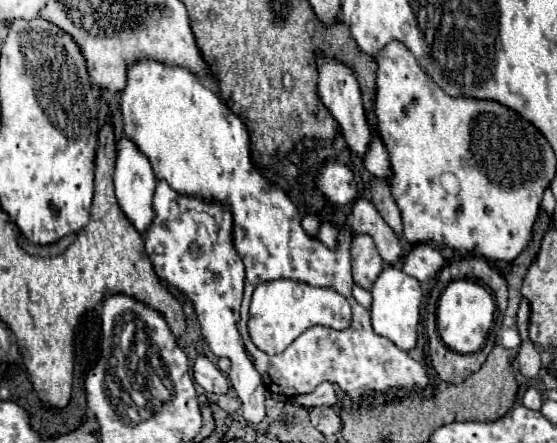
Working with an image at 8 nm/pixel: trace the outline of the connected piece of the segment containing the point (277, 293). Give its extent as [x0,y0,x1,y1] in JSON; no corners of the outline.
[248,280,350,354]

